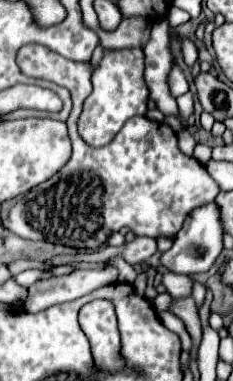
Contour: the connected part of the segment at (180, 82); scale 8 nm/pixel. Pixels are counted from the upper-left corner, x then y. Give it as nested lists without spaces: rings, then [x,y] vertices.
[[[174,65],[174,69],[172,69],[172,95],[180,97],[186,91],[188,91],[188,81],[186,81],[184,73]]]

